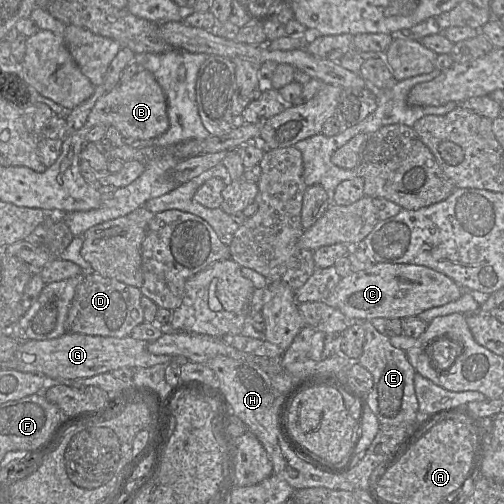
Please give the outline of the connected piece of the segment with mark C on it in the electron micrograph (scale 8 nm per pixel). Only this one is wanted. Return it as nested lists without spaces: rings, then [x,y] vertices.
[[[374,263],[340,279],[325,303],[340,310],[353,321],[374,318],[403,319],[457,300],[463,289],[451,278],[429,267],[407,263]]]

